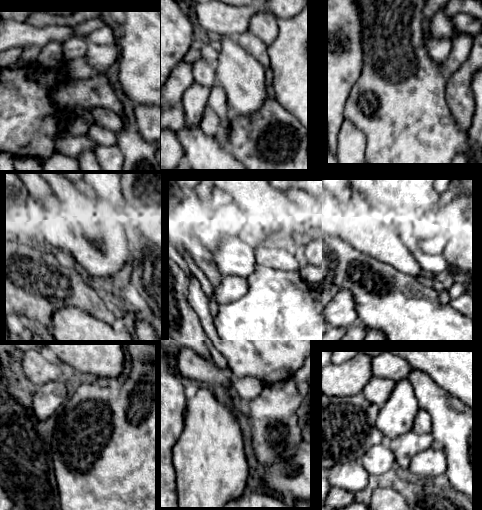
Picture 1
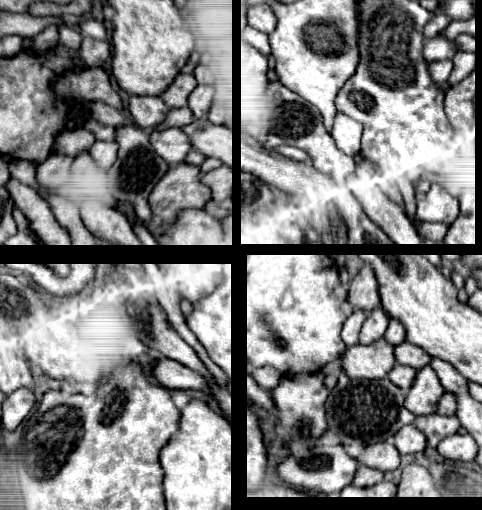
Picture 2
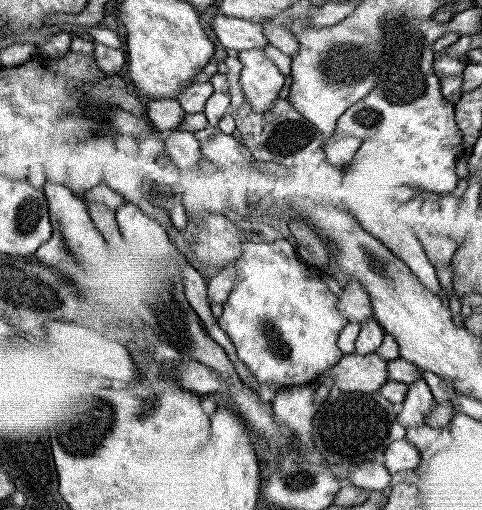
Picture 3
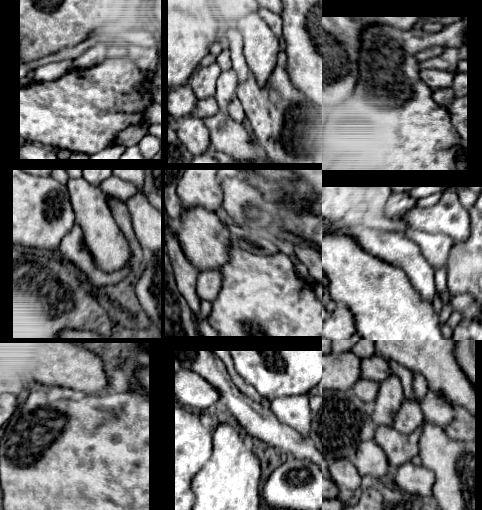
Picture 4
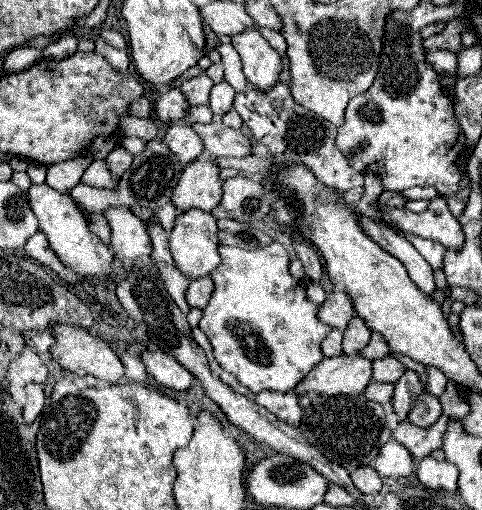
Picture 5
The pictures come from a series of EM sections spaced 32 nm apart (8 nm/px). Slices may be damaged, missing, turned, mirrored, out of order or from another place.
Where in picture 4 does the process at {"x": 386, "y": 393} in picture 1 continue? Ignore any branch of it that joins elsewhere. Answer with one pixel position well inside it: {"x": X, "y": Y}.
{"x": 367, "y": 391}

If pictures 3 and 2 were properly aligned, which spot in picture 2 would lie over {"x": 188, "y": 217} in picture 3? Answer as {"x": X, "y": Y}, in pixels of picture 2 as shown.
{"x": 153, "y": 210}

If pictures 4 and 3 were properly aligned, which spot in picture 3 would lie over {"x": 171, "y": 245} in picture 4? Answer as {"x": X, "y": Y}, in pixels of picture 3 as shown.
{"x": 178, "y": 258}

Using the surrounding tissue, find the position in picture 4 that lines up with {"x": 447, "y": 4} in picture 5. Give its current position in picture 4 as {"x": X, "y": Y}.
{"x": 443, "y": 32}

